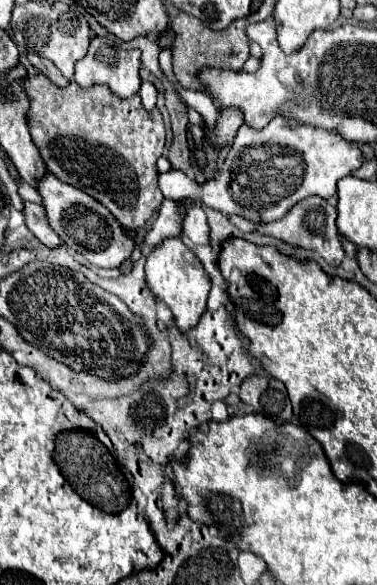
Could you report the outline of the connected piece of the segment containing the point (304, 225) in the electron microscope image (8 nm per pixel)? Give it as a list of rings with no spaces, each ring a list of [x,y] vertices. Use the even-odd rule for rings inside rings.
[[[309,197],[309,199],[303,199],[303,201],[295,203],[289,209],[289,213],[283,215],[281,219],[277,219],[277,221],[273,221],[273,223],[257,223],[255,233],[281,239],[281,241],[285,241],[285,243],[289,243],[293,247],[303,247],[303,249],[315,251],[329,265],[339,265],[341,259],[345,257],[345,251],[343,251],[341,241],[339,241],[339,231],[337,231],[335,219],[337,219],[337,209],[335,207],[331,207],[321,197]]]

